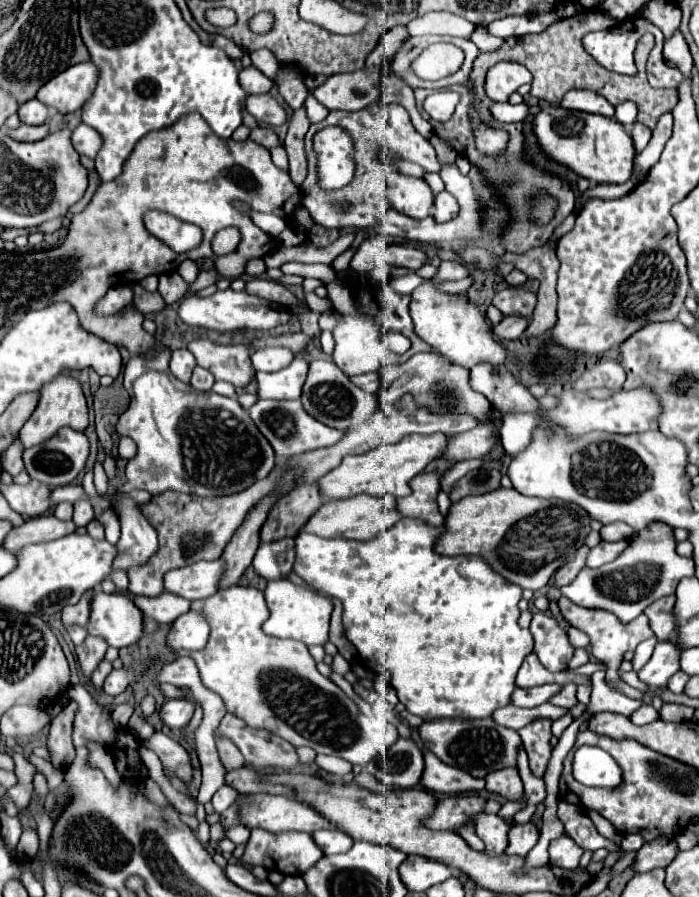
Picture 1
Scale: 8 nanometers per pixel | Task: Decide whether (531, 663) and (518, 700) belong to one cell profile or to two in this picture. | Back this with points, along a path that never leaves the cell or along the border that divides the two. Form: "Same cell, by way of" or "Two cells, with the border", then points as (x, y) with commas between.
Two cells, with the border (516, 687), (524, 689), (536, 688), (537, 686), (543, 686), (543, 684), (548, 683), (557, 683), (564, 685)

